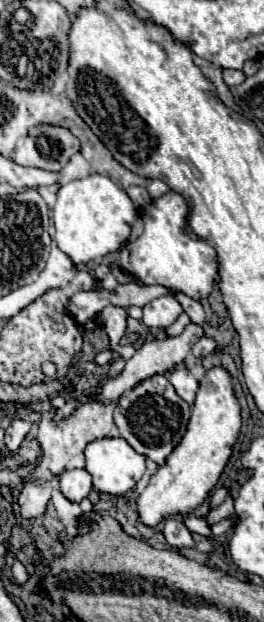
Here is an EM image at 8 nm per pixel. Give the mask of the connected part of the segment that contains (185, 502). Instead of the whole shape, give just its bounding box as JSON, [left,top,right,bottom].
[137,366,241,526]

